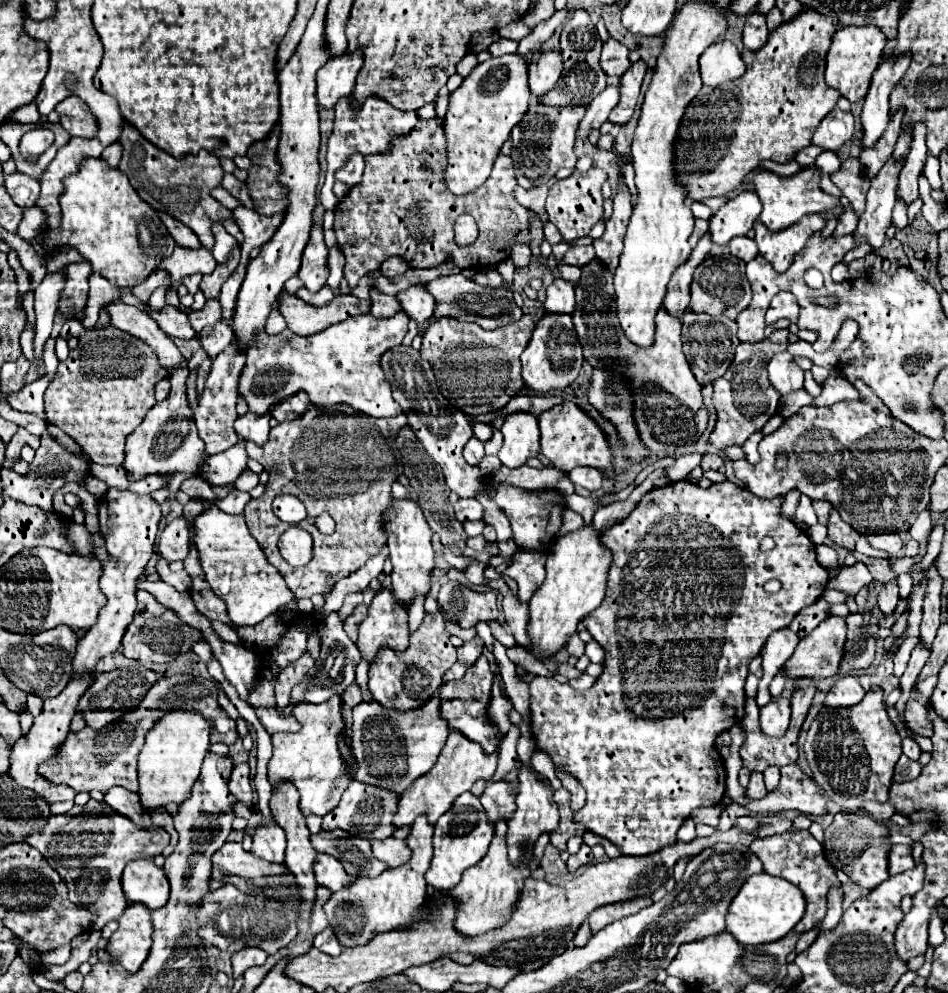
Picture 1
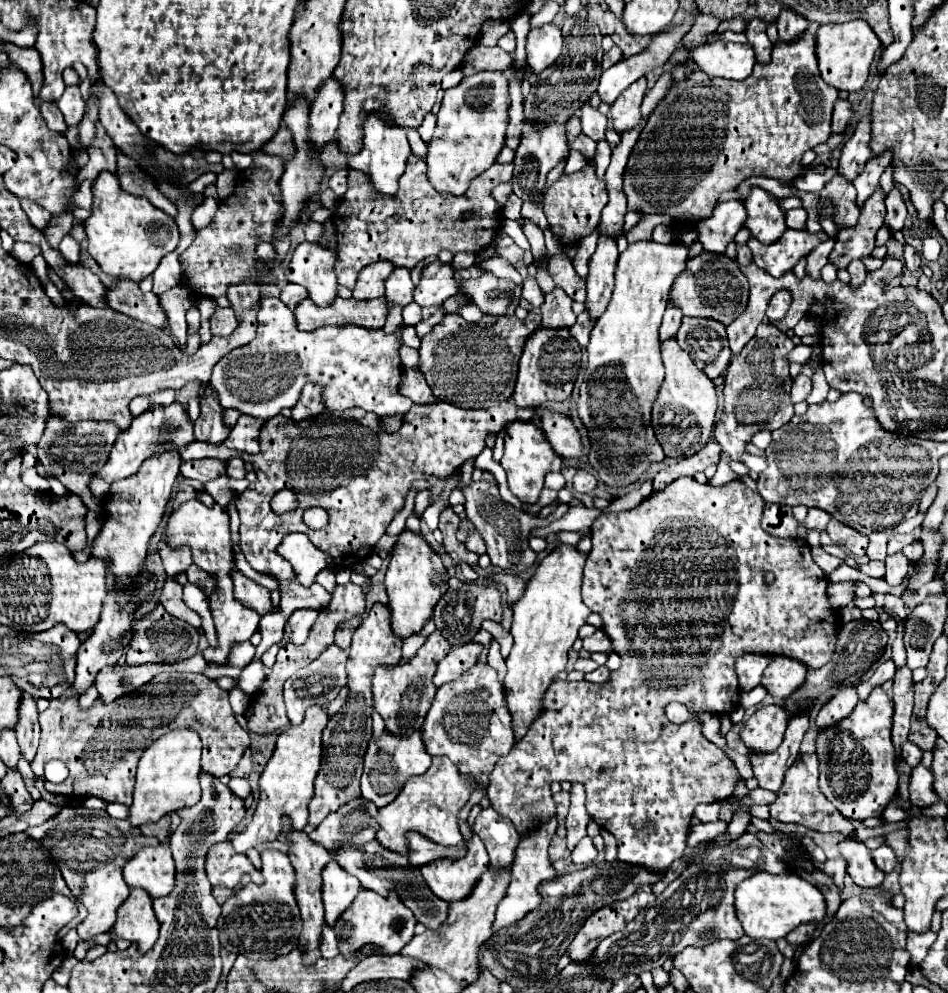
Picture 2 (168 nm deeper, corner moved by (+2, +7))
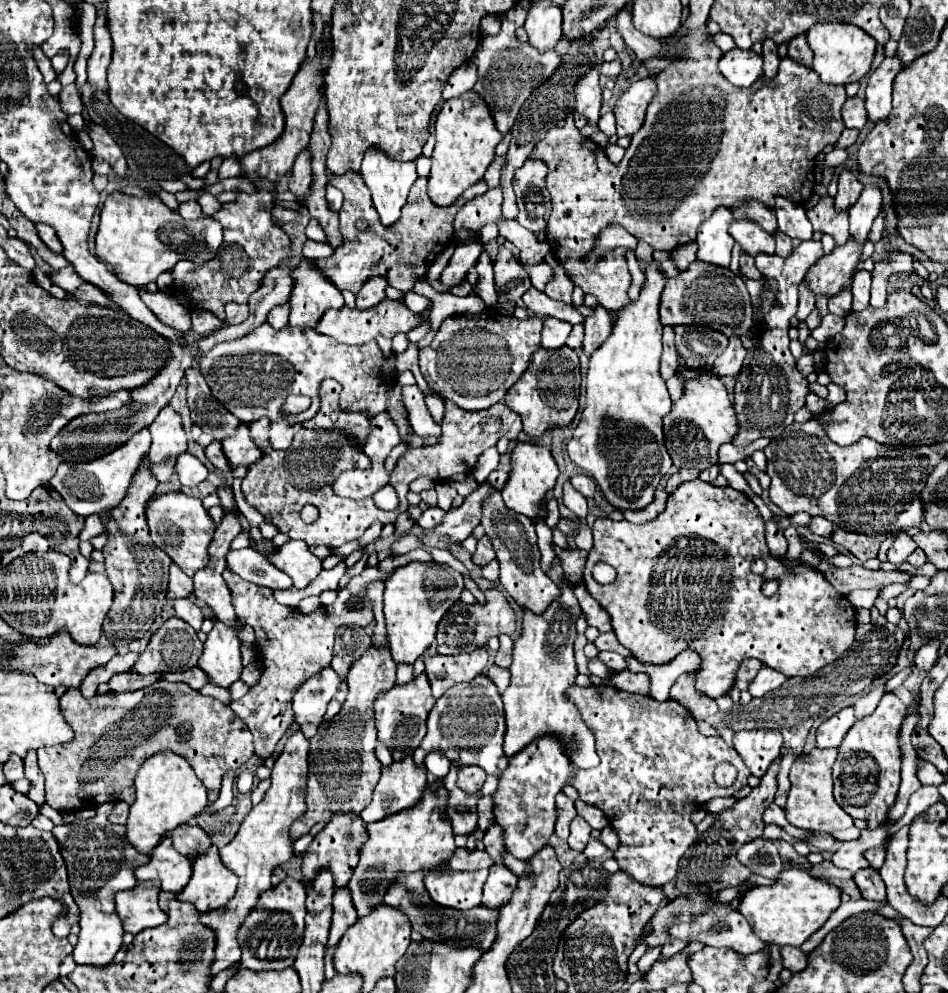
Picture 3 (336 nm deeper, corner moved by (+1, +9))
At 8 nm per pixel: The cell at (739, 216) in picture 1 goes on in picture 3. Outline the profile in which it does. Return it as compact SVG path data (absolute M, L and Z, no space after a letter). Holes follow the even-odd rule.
M724 207L714 211L710 219L706 219L698 229L698 251L696 259L702 263L712 263L716 267L730 265L730 251L732 251L732 237L728 235L728 227L732 223L732 213Z

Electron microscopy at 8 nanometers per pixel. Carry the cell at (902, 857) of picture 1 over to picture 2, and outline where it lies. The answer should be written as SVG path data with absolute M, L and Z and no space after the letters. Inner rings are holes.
M883 845L883 847L875 849L875 851L873 851L873 861L875 861L875 865L877 865L881 871L885 871L885 873L891 873L891 871L895 869L895 865L899 863L895 851L893 851L889 845Z

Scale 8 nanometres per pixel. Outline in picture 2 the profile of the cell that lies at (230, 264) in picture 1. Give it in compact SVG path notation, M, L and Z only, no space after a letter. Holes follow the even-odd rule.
M257 149L255 153L251 153L251 157L253 157L253 167L237 175L239 187L235 185L235 193L229 199L225 199L227 209L217 209L211 225L197 231L197 237L191 243L191 247L179 257L187 275L187 283L191 285L191 291L197 295L215 299L217 305L221 307L229 305L227 285L235 281L243 281L243 277L259 279L255 269L255 261L259 259L255 255L255 245L259 237L277 249L277 255L279 255L277 263L285 261L289 245L291 245L287 237L277 243L271 239L275 221L281 215L281 193L279 193L277 181L283 173L285 163L277 155L265 153L263 149Z

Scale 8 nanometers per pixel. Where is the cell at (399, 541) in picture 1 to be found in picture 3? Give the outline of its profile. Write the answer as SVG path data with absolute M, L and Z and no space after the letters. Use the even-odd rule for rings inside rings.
M408 563L398 567L390 579L386 581L384 587L384 617L386 617L386 639L388 639L388 647L392 653L392 659L396 663L406 663L406 665L414 665L414 661L434 643L436 639L436 627L440 623L440 619L446 615L446 611L460 601L460 593L464 591L464 581L462 575L454 569L450 569L448 565L440 565L440 563Z

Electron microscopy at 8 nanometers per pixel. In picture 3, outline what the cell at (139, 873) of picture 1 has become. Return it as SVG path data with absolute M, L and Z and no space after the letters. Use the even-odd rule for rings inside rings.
M170 837L162 839L162 843L152 853L150 861L136 869L138 881L158 879L162 881L162 891L170 893L180 893L188 885L190 875L192 875L192 861L172 847Z

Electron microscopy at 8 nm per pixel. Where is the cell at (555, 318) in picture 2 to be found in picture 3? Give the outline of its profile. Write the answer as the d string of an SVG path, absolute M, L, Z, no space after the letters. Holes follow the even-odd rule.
M544 319L544 329L542 329L542 347L548 351L564 347L568 335L572 331L570 323L560 323L558 319Z

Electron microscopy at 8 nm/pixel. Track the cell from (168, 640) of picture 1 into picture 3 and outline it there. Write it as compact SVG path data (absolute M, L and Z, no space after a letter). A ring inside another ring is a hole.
M178 617L168 619L150 639L144 653L140 653L134 669L140 675L174 673L194 667L202 655L204 645L196 631Z

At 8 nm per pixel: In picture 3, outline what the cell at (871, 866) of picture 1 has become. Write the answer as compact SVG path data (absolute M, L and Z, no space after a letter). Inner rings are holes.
M862 869L854 875L854 881L860 889L862 899L868 901L886 901L886 887L876 869Z

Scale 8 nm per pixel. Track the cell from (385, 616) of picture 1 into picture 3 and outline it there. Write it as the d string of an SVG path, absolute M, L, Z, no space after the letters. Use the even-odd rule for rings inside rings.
M370 647L358 661L354 661L350 673L348 673L348 697L342 707L342 711L330 719L324 721L318 727L318 733L310 739L310 755L308 755L308 787L306 787L306 813L298 817L290 829L292 841L306 835L316 823L324 821L328 823L334 813L354 813L360 815L366 805L372 801L372 791L380 779L382 763L376 759L376 729L374 729L374 701L384 691L390 691L396 683L396 663L392 663L392 657L388 655L388 647L376 649Z

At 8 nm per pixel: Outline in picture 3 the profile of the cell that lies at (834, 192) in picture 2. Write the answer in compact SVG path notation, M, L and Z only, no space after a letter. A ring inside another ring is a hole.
M822 197L814 209L808 211L808 219L814 225L814 231L832 235L836 245L844 245L848 235L848 211L836 211L832 197Z

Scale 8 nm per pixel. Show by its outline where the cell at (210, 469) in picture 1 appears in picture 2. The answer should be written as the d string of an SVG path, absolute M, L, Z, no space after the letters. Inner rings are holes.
M197 459L181 465L181 475L207 483L211 479L227 475L227 461L221 459Z

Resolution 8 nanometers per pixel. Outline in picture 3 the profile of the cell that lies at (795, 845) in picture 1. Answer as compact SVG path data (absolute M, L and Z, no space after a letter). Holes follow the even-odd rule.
M784 947L782 951L780 951L780 955L782 955L782 965L784 965L784 969L788 969L788 971L792 971L792 973L800 973L800 971L804 971L806 969L806 955L798 949L798 947Z

